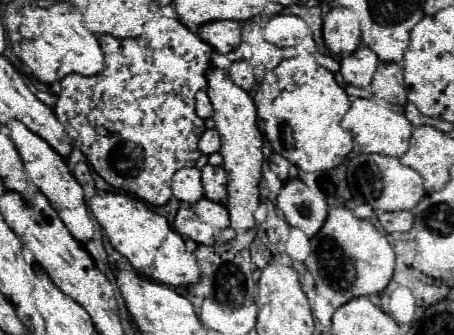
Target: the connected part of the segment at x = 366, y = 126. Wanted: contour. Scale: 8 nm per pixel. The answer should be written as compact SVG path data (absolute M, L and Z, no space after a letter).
M362 97L352 99L352 107L342 119L342 127L352 133L356 145L364 153L382 153L390 157L402 157L406 149L410 147L410 135L412 135L412 123L404 117L404 113L398 113L392 109L390 103L374 99L374 97Z

